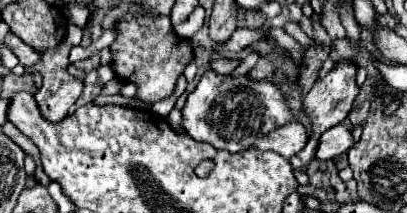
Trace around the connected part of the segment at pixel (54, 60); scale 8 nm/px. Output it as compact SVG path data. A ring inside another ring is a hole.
M70 23L67 25L67 29L66 35L58 47L50 49L50 51L44 51L44 53L42 53L42 61L38 61L34 67L26 67L26 73L38 71L38 73L42 73L42 77L44 77L44 83L42 83L42 87L40 87L38 93L36 93L36 101L38 101L38 105L42 107L44 115L46 115L50 121L60 121L60 119L64 119L64 115L68 113L70 105L76 103L76 99L82 95L82 89L84 89L84 81L68 73L68 65L70 65L68 59L69 52L72 47L80 45L82 30Z

